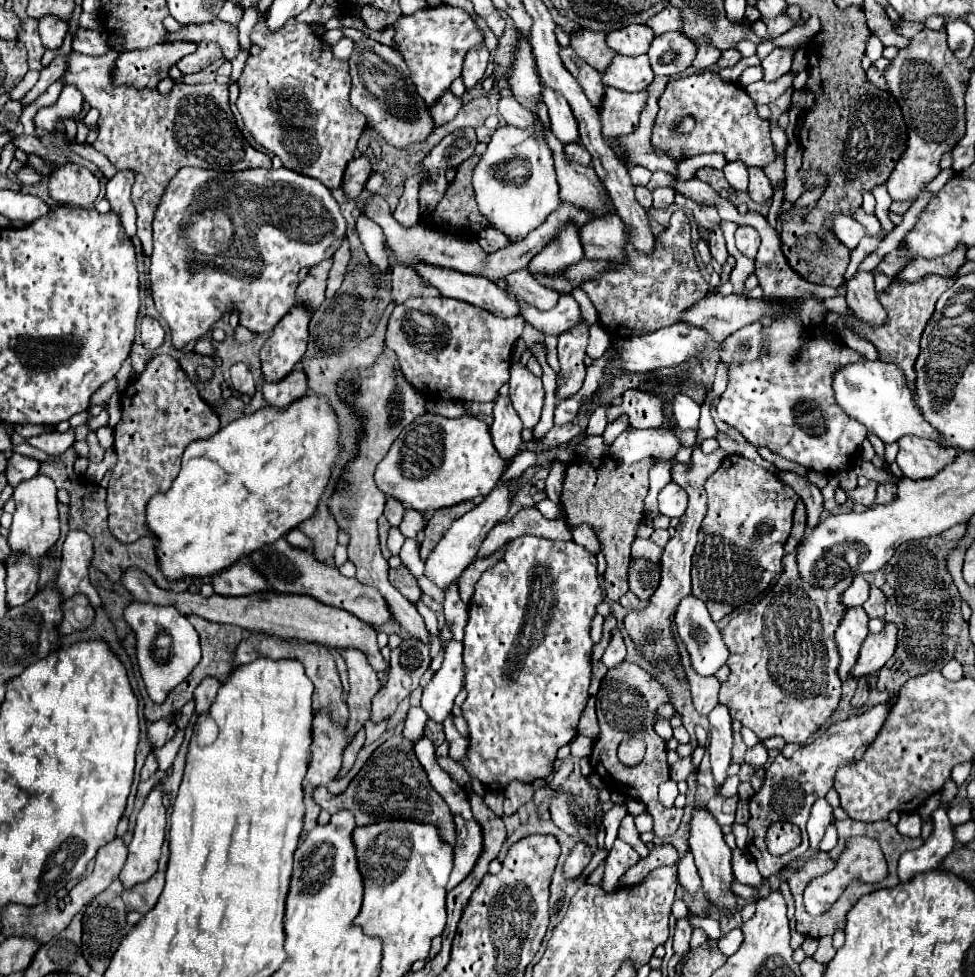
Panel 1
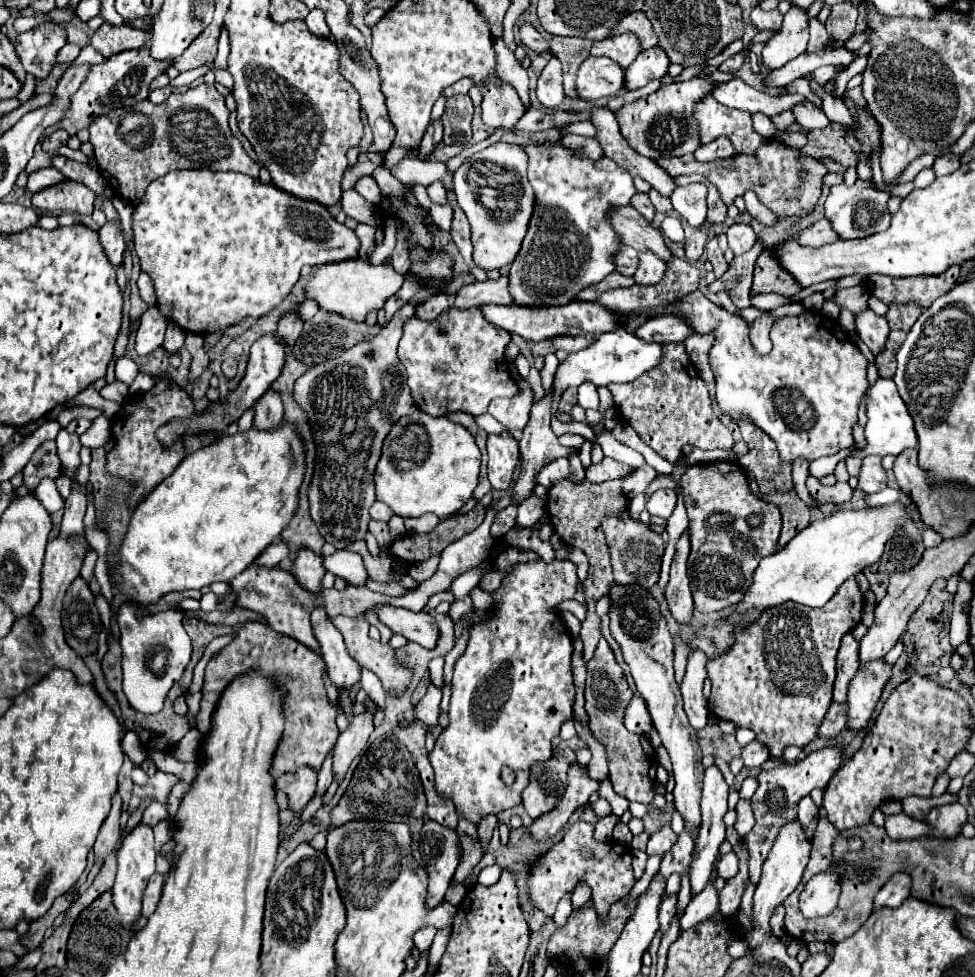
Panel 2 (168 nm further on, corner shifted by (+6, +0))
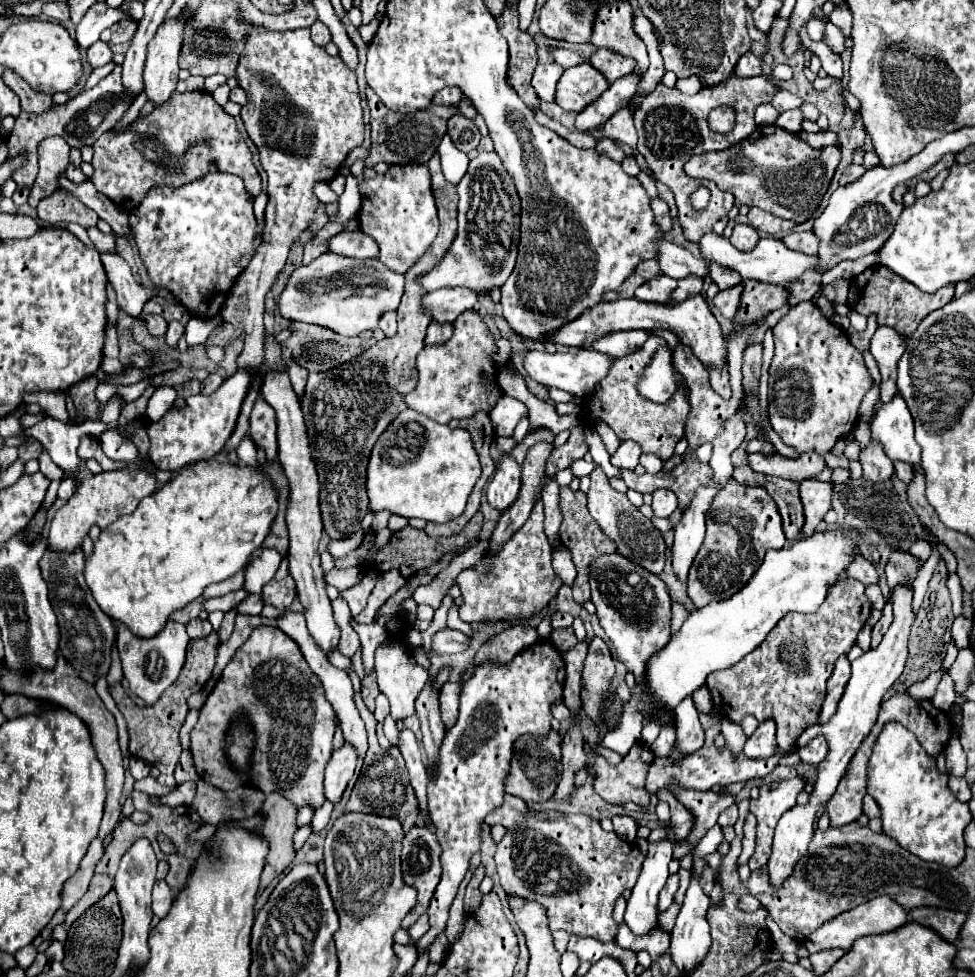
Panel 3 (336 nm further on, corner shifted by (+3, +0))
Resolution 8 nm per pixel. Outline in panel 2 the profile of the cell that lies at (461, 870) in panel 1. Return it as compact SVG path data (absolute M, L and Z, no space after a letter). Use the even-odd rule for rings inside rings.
M425 821L419 833L413 833L411 837L411 851L413 851L413 859L419 867L423 867L429 875L429 889L427 889L427 899L425 899L425 907L427 909L435 909L439 903L443 903L445 891L453 879L453 873L459 865L459 851L457 851L457 831L455 829L447 829L443 825L439 825L437 821Z

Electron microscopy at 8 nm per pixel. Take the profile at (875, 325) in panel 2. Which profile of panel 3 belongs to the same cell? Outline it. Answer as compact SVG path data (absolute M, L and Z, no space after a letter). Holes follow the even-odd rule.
M880 325L870 341L870 353L874 355L878 367L880 367L880 375L882 375L882 383L880 383L880 399L882 403L890 401L892 395L898 393L896 389L896 363L900 359L900 355L906 349L906 341L900 333L896 333L896 329L892 327L884 327Z

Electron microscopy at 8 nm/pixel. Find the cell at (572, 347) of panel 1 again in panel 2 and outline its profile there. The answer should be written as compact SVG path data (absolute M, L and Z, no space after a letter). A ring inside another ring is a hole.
M545 395L539 403L535 403L533 409L531 409L529 423L527 423L525 429L523 429L523 437L521 437L521 441L519 441L519 449L521 449L521 473L519 473L519 477L515 479L513 493L511 493L511 503L515 503L515 505L523 503L527 497L533 495L533 489L537 487L537 475L541 473L541 469L543 469L545 465L549 465L553 459L569 457L569 453L577 453L577 449L559 445L555 433L551 431L551 427L549 427L551 405L553 405L553 395Z

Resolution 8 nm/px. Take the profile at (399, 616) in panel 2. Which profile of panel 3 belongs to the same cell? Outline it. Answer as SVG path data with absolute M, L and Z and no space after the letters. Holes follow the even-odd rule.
M440 629L432 637L432 651L436 653L460 653L468 645L468 637L456 629Z

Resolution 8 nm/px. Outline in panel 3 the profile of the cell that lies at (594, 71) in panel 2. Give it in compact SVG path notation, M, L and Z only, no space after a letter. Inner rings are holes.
M588 61L580 63L564 71L564 77L558 81L556 103L566 111L582 111L586 105L596 101L608 85L610 83L604 81L604 75L596 73Z

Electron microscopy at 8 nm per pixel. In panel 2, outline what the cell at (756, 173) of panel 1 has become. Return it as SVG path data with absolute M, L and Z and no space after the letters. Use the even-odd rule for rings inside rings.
M745 193L743 199L745 199L745 205L747 205L747 213L753 219L757 219L763 227L771 227L771 225L775 225L779 221L777 215L773 215L761 201L757 201L755 193Z

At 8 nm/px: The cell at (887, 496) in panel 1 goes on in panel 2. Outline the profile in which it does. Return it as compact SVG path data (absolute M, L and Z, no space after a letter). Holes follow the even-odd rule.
M877 455L863 457L863 465L859 471L859 487L865 493L877 493L885 489L885 485L887 485L887 475L881 465L881 457Z

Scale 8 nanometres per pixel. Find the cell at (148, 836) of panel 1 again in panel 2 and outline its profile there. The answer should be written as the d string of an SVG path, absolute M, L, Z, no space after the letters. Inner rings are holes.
M137 825L123 841L123 847L117 853L119 869L115 877L115 885L111 889L113 893L113 905L121 917L121 925L125 931L133 933L133 925L141 915L141 897L145 891L145 885L149 877L155 873L155 849L153 849L153 829L147 825Z

